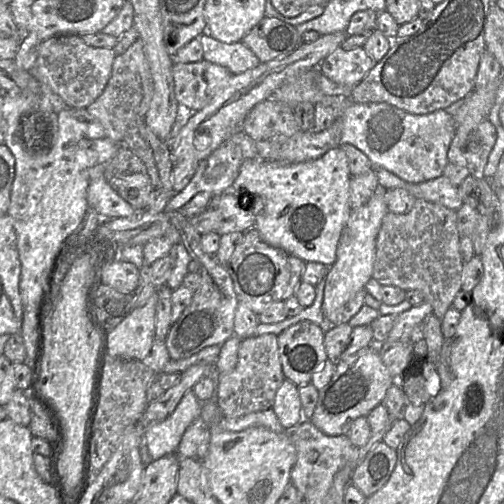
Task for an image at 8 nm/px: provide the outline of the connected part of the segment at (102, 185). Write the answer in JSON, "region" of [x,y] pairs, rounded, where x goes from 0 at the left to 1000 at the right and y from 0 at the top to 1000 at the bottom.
{"region":[[[206,325],[175,333],[177,369],[173,399],[204,433],[254,431],[278,425],[290,415],[274,415],[250,399],[220,367],[208,349]]]}

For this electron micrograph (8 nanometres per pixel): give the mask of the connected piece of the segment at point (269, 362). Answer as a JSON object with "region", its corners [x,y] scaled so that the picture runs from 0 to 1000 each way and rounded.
{"region":[[[524,661],[478,673],[466,730],[454,740],[433,742],[433,750],[427,796],[444,827],[472,829],[540,810],[548,778],[565,754],[550,665]]]}

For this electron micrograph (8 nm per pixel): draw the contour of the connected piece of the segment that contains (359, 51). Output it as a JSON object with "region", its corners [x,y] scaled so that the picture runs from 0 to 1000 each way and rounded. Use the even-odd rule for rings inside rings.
{"region":[[[673,91],[635,125],[633,137],[653,159],[702,175],[744,127],[746,121],[728,107],[720,91],[694,99]]]}

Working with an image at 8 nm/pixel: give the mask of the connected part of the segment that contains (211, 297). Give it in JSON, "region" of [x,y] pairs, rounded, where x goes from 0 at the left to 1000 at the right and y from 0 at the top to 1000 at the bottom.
{"region":[[[379,450],[361,456],[361,480],[383,514],[393,514],[399,528],[399,560],[385,575],[379,601],[365,613],[357,629],[339,645],[331,671],[329,688],[341,714],[369,712],[397,698],[401,692],[446,681],[464,663],[464,627],[474,599],[466,579],[460,550],[446,524],[433,518],[429,504],[411,504],[399,492],[399,464]]]}

